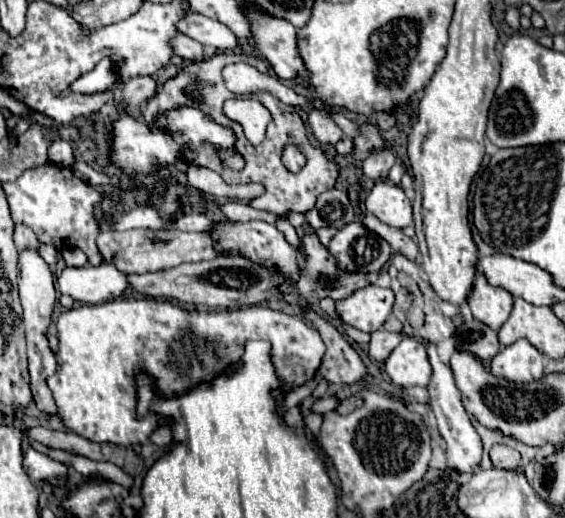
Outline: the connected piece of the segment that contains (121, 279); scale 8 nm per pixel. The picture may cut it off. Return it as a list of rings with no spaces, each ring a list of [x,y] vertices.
[[[112,263],[100,267],[66,267],[58,277],[60,291],[84,303],[104,303],[124,297],[130,289],[128,273]]]

